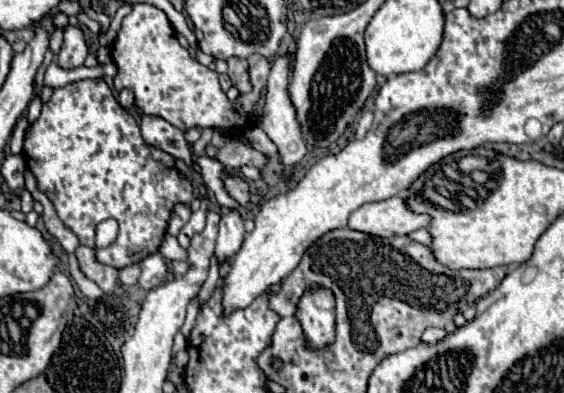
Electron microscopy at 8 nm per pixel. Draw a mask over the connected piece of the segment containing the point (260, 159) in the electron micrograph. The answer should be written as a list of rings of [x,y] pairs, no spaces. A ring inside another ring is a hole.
[[[231,140],[227,142],[223,148],[213,148],[213,146],[207,146],[207,156],[213,156],[213,158],[219,158],[219,162],[227,168],[227,170],[237,170],[241,168],[243,164],[249,164],[249,166],[265,166],[269,162],[269,158],[257,150],[253,150],[251,146],[247,144],[241,144],[237,140]]]

